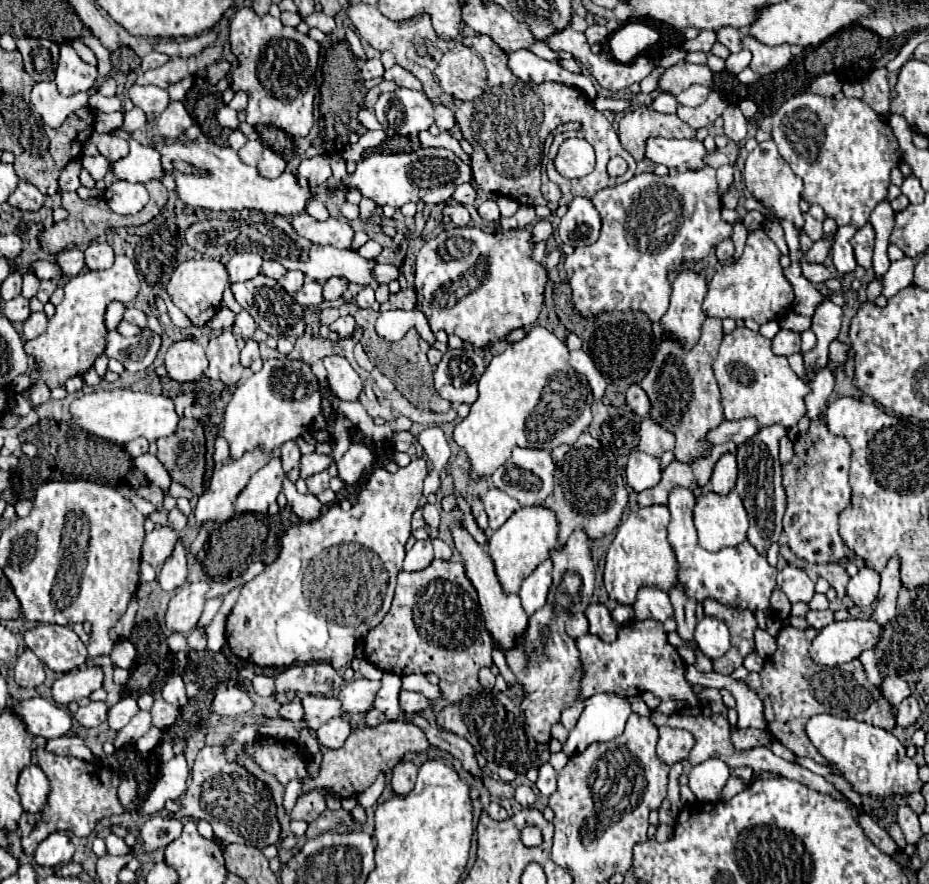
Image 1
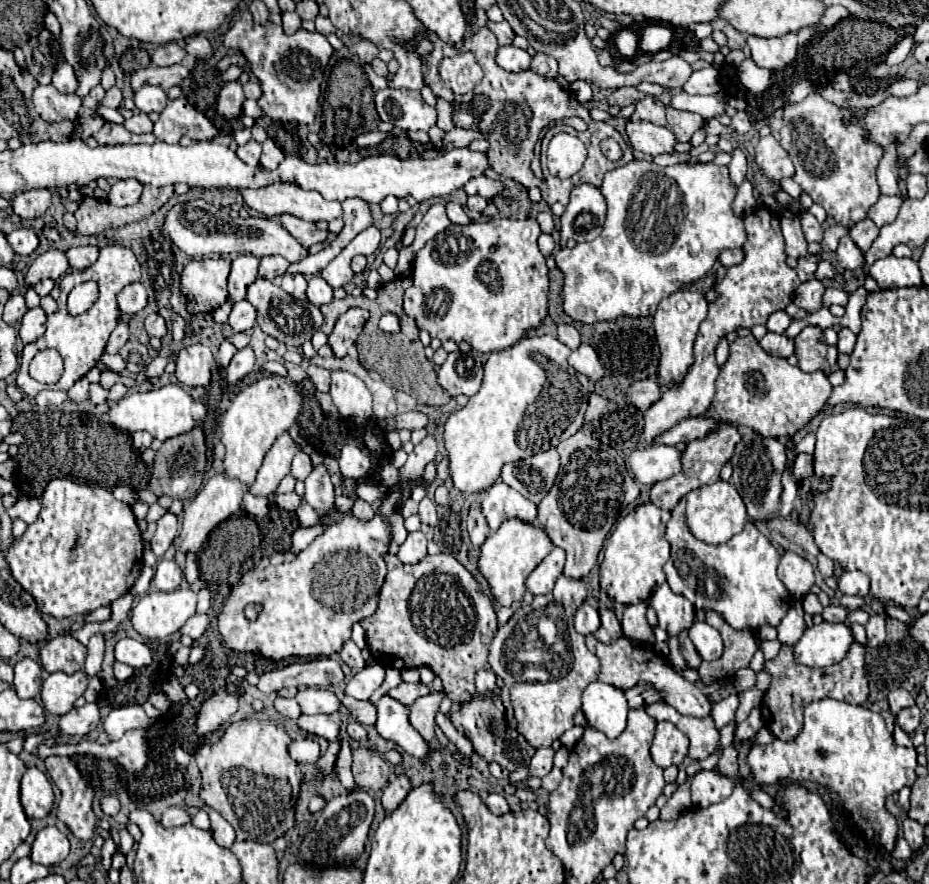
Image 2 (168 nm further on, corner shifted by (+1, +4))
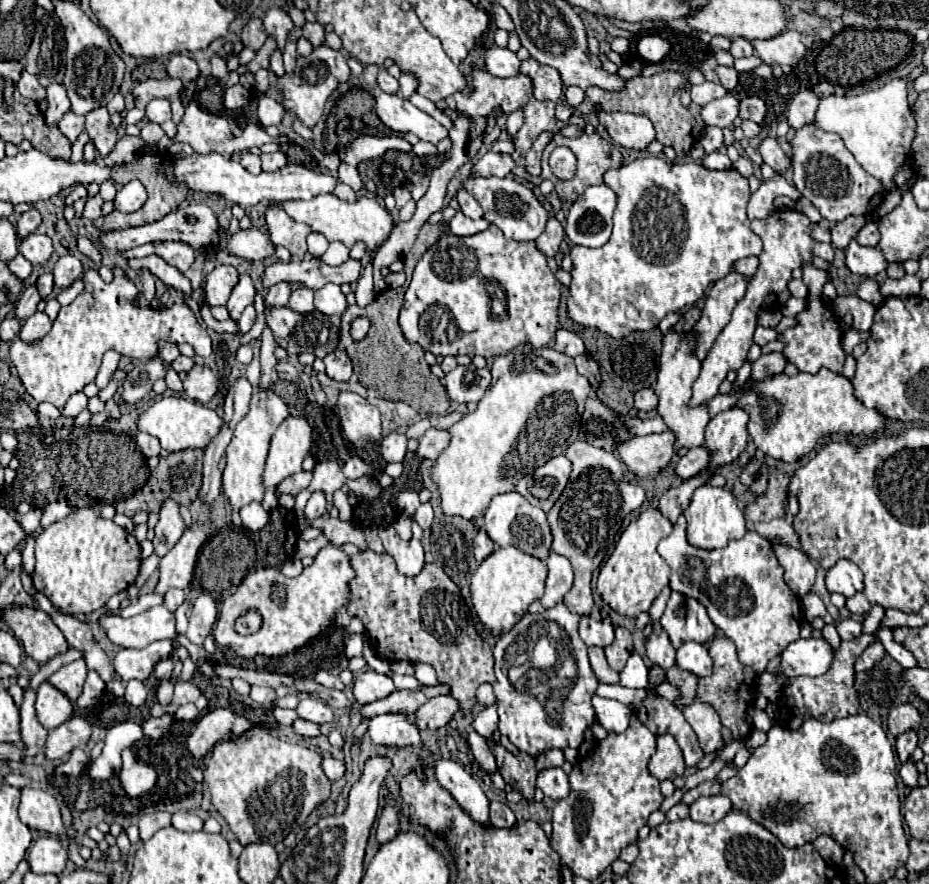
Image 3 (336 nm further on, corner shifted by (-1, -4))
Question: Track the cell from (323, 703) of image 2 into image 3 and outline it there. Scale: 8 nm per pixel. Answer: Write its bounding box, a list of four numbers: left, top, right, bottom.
[296,695,334,725]

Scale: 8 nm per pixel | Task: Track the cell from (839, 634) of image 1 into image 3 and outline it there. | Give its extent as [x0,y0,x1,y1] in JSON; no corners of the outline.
[780,639,834,677]

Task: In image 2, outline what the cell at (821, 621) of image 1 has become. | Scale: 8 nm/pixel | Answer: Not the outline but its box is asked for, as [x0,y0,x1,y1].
[822,605,848,623]

